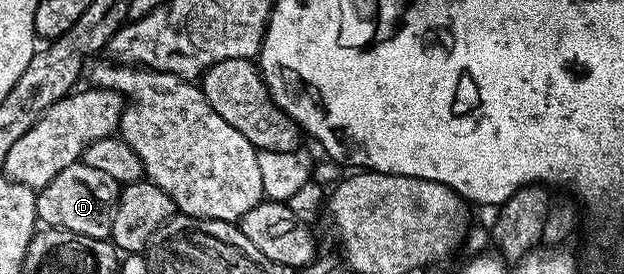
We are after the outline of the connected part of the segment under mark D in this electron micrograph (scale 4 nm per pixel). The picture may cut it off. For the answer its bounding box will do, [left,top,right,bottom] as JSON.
[37,163,121,240]

